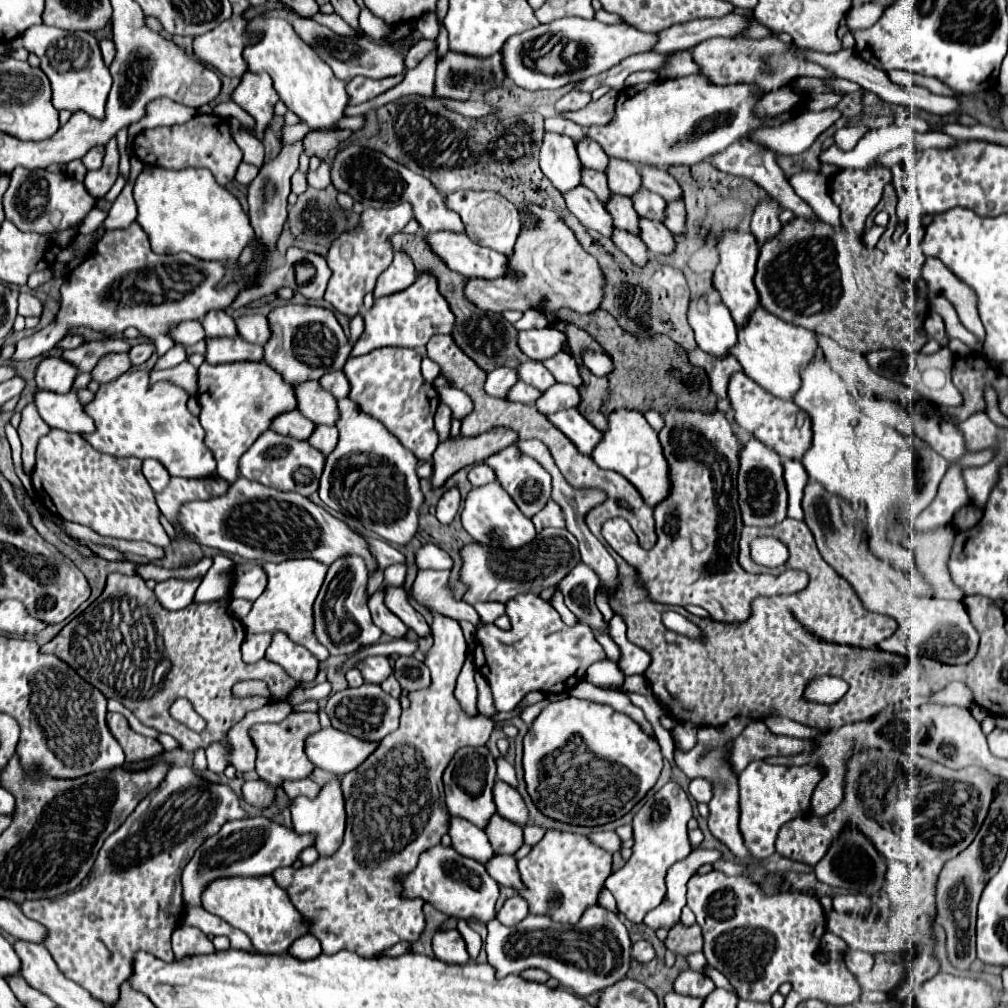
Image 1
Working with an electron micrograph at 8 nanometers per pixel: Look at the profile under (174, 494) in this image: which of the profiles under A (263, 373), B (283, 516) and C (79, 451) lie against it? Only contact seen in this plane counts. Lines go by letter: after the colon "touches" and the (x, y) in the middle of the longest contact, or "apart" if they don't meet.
A: touches (222, 477)
B: touches (197, 499)
C: touches (156, 504)

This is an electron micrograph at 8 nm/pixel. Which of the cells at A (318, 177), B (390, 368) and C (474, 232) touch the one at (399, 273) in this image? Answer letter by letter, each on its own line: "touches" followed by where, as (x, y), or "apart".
A: apart
B: apart
C: apart

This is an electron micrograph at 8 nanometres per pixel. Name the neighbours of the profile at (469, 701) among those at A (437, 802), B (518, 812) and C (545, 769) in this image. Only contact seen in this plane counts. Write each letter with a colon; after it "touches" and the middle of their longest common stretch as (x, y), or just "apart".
A: touches (455, 695)
B: apart
C: apart

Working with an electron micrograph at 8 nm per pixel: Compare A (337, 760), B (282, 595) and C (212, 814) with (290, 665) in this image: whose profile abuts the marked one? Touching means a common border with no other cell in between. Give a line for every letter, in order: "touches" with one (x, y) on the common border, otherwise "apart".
A: apart
B: touches (299, 644)
C: apart

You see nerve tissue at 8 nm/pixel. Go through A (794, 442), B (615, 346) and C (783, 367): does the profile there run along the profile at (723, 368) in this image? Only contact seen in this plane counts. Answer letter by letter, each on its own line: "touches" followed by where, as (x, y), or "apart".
A: touches (729, 382)
B: touches (705, 374)
C: touches (738, 361)

